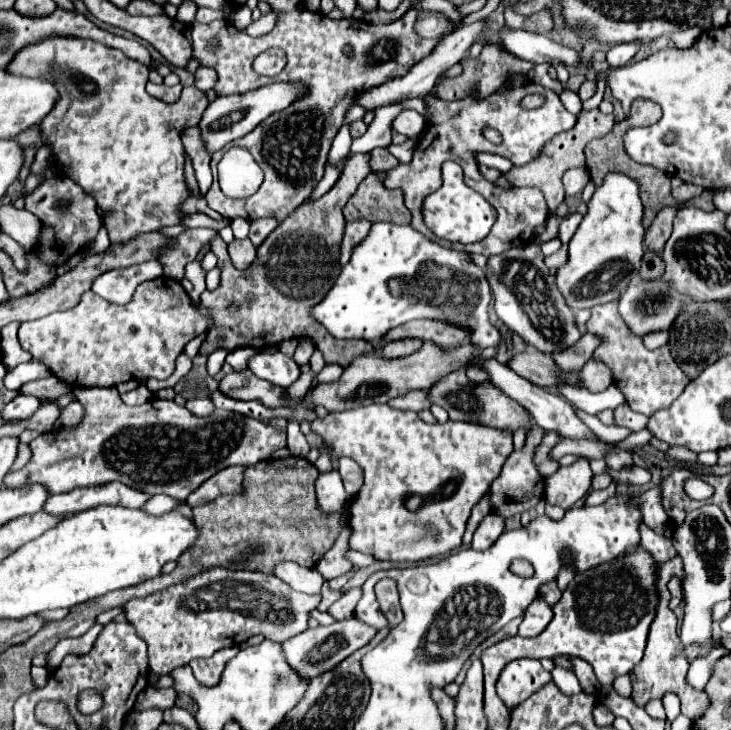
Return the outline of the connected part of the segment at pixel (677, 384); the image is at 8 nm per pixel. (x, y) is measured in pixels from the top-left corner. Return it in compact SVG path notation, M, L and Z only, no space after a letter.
M608 302L608 304L592 308L592 318L586 322L588 332L604 338L602 346L594 352L594 356L610 366L614 382L626 396L628 406L634 412L652 416L654 412L668 408L684 392L684 388L690 380L686 378L686 374L678 368L674 358L670 356L668 346L660 348L660 350L648 350L642 344L642 338L632 334L632 330L624 324L616 304L618 302Z

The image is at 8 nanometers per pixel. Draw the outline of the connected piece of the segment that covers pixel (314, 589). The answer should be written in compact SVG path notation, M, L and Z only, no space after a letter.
M284 562L278 568L274 568L274 574L290 584L294 590L306 592L306 594L320 594L320 588L324 584L324 578L318 574L316 568L302 568L294 562Z

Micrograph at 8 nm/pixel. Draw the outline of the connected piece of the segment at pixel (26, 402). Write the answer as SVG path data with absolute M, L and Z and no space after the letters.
M18 394L12 402L8 402L8 404L4 406L2 418L4 418L4 422L24 420L24 418L30 418L38 408L40 408L40 400L38 400L36 396Z

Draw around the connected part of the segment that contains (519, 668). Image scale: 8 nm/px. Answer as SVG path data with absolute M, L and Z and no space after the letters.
M520 658L510 662L502 670L496 684L496 692L504 700L504 704L512 710L550 680L552 680L550 672L546 672L538 660Z

